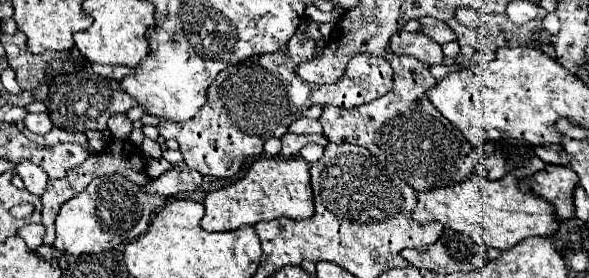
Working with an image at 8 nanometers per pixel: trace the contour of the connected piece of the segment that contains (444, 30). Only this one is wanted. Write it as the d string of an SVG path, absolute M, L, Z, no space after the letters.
M423 17L421 25L423 25L423 33L429 35L439 45L445 45L445 43L451 43L457 39L457 35L453 33L453 29L449 25L445 25L433 17Z

